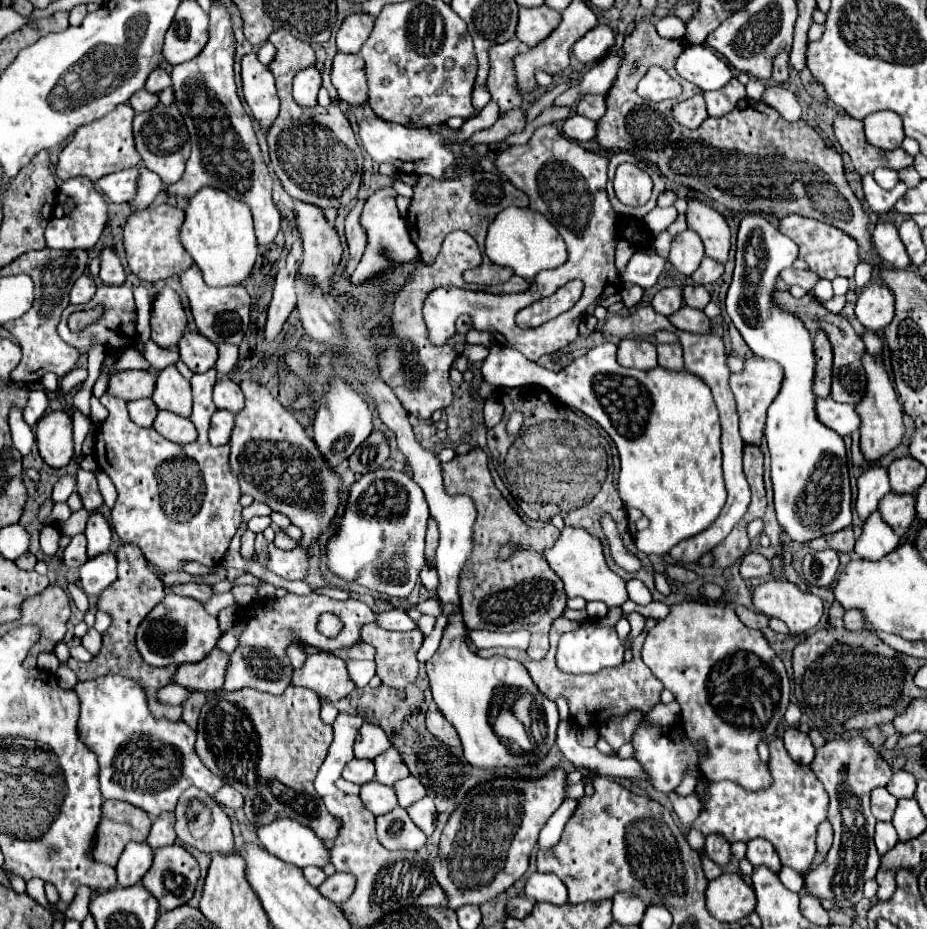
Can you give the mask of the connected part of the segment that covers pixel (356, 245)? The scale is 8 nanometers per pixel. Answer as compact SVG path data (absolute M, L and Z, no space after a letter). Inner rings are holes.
M360 201L358 205L352 207L352 211L346 215L346 243L348 243L348 261L346 261L346 269L344 269L344 275L350 277L352 271L356 269L356 263L360 261L360 255L364 253L364 231L360 231L360 211L362 211L364 203Z

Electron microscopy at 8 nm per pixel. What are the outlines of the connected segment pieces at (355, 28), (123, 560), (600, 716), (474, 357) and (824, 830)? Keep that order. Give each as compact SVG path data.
M356 13L346 17L342 27L338 29L338 37L336 37L338 49L342 53L358 53L366 43L366 39L370 37L372 27L374 27L374 19L370 15Z
M124 543L116 549L116 559L118 559L118 579L100 595L98 599L98 609L106 611L112 615L112 625L108 627L108 631L104 633L104 641L102 641L102 649L100 653L90 661L90 663L80 663L80 661L68 661L66 665L76 673L76 677L80 681L88 681L88 679L96 679L96 677L102 677L102 675L108 675L108 673L116 673L116 675L122 675L122 677L128 677L128 679L136 679L144 691L146 691L146 697L148 697L148 705L150 705L150 711L156 719L164 717L164 719L170 719L170 721L178 721L182 717L182 707L180 705L164 705L156 699L156 691L168 683L172 683L172 673L176 671L176 667L162 667L162 669L156 669L156 667L148 667L148 663L144 663L144 659L140 659L140 653L136 649L136 643L134 643L134 635L136 635L136 629L140 625L140 621L164 599L164 583L158 575L154 575L148 565L146 565L146 559L140 551L138 545L132 545L132 543Z
M612 607L604 619L592 619L592 621L570 621L564 615L558 617L554 621L554 625L552 625L552 631L550 631L550 651L540 661L530 659L526 655L526 651L520 651L520 649L490 649L488 653L490 655L504 655L504 657L512 657L512 659L520 661L528 669L528 673L530 673L532 681L536 683L536 687L540 689L540 693L544 693L552 701L556 701L558 697L564 697L568 701L572 721L576 721L580 727L596 727L598 729L604 723L604 719L622 717L622 715L628 715L634 709L638 709L642 713L648 713L656 703L660 703L660 693L662 693L664 685L660 683L660 679L656 679L652 675L652 671L644 665L644 661L640 657L640 649L642 649L642 643L646 639L647 631L650 631L656 625L657 620L651 617L646 618L644 631L638 637L632 637L632 661L624 661L618 667L600 669L598 673L592 673L592 675L570 675L570 673L562 673L556 667L556 659L554 659L554 655L556 655L556 643L558 643L560 635L566 633L566 631L580 629L586 623L614 627L620 617L622 617L622 609L620 607Z
M466 345L462 355L464 355L468 361L476 363L476 361L484 361L488 356L488 353L489 349L486 347L480 347L480 345Z
M824 821L820 827L818 827L818 853L826 855L826 851L830 849L832 845L832 825L828 821Z

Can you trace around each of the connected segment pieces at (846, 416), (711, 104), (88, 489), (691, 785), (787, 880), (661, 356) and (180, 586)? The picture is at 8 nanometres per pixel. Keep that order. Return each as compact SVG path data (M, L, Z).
M826 397L816 399L816 411L820 415L820 421L834 431L844 431L844 435L852 435L860 429L860 417L852 405L842 405Z
M732 79L728 87L722 87L718 91L706 91L704 99L708 105L708 115L710 117L722 117L730 113L740 99L746 97L746 89L738 79Z
M84 469L78 471L78 493L82 497L84 509L90 513L96 511L98 507L102 507L102 503L104 503L98 483L96 483L96 475L92 471L84 471Z
M686 774L682 783L675 790L679 795L690 795L695 791L697 779L690 774Z
M782 867L782 871L780 871L778 875L780 875L780 881L782 881L790 891L794 891L794 893L798 893L798 891L804 887L804 879L802 879L800 873L796 873L794 869Z
M658 345L658 365L670 371L682 371L682 347L680 345Z
M176 583L176 585L172 585L172 593L192 597L192 599L196 599L200 603L206 603L214 595L212 587L204 585L204 583Z

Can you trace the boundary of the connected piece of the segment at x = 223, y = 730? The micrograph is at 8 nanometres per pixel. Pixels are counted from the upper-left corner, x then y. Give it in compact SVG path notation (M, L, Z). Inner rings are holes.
M288 687L288 691L284 691L284 695L280 697L274 697L274 695L268 695L268 693L262 693L262 691L256 691L256 689L240 689L240 691L232 691L232 693L222 693L222 695L214 695L212 699L208 699L200 711L200 719L198 719L198 729L196 729L196 751L200 755L200 759L204 761L206 767L212 769L214 775L220 775L224 779L224 783L228 783L230 787L234 787L236 791L242 793L244 797L244 813L246 817L256 823L256 825L266 825L266 823L272 823L272 819L278 819L278 817L290 817L290 819L296 819L304 825L310 825L314 831L318 831L320 837L324 837L326 843L332 843L338 835L338 829L340 829L340 819L330 815L328 809L324 807L322 799L318 801L318 795L316 795L316 789L312 789L312 783L314 783L314 777L320 769L320 765L324 763L326 759L326 753L328 753L328 747L332 743L332 727L322 723L320 719L320 701L316 699L316 693L314 691L308 691L304 687Z

